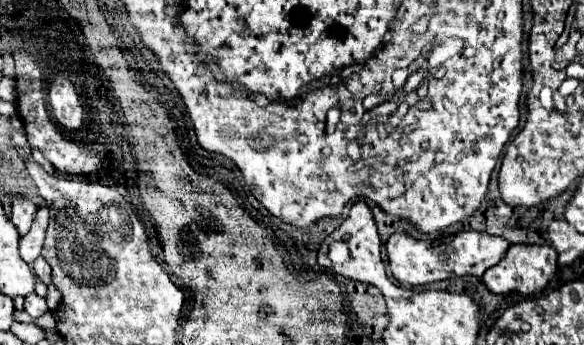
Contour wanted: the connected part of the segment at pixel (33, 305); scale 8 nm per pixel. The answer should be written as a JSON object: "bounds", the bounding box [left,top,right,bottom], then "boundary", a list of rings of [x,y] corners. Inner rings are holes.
{"bounds":[24,293,48,317],"boundary":[[[32,293],[32,295],[28,295],[26,297],[26,301],[24,301],[24,311],[30,315],[30,317],[40,317],[42,313],[46,313],[48,309],[46,309],[46,299],[44,297],[38,297],[36,293]]]}

